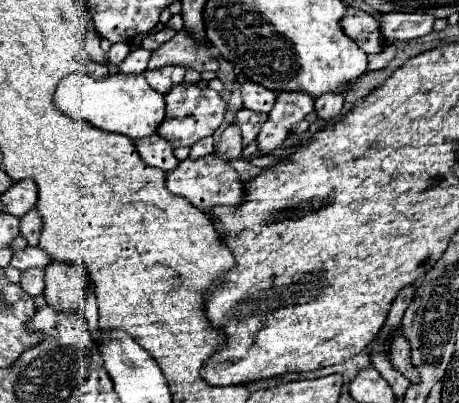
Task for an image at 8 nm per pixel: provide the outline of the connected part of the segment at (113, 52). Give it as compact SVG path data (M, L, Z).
M118 42L118 44L112 44L112 48L108 50L108 60L112 62L112 64L120 64L124 58L126 58L126 54L130 52L130 46L126 44L126 42Z

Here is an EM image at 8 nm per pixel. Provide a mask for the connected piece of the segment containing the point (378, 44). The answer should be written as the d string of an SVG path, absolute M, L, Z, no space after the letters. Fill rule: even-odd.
M348 8L344 18L340 20L340 26L344 28L344 34L352 38L366 54L382 52L382 36L376 24L376 18L370 14L364 14L364 10Z

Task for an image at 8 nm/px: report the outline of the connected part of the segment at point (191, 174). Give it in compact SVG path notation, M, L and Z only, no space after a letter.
M208 154L208 156L202 156L198 160L186 158L186 160L178 162L178 166L174 170L166 172L166 186L172 194L186 196L196 208L200 208L206 214L210 214L212 206L220 206L220 204L226 204L226 206L234 208L234 204L240 204L240 200L244 198L242 180L216 154Z

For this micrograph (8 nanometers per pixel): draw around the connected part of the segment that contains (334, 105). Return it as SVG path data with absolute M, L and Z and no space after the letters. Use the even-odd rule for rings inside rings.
M326 92L322 94L320 98L316 98L316 114L318 118L336 118L342 110L342 102L344 102L344 96L342 92Z

